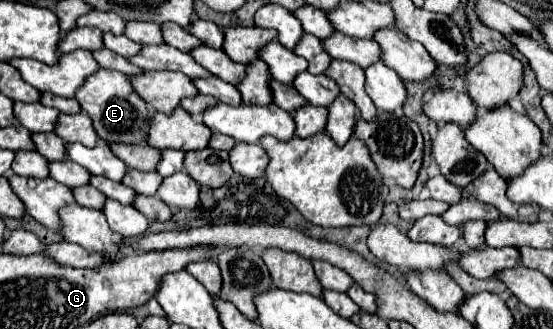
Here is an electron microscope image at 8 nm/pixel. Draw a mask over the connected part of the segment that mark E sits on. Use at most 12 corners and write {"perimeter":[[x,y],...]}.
{"perimeter":[[98,69],[76,101],[100,139],[146,145],[150,109]]}

